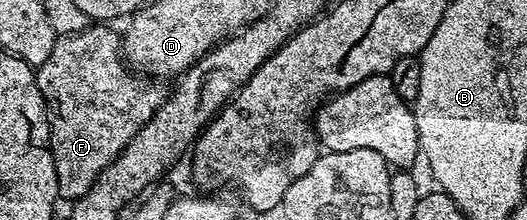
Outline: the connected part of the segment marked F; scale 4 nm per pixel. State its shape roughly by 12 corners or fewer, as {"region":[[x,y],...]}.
{"region":[[119,31],[37,67],[59,199],[83,198],[160,108]]}

